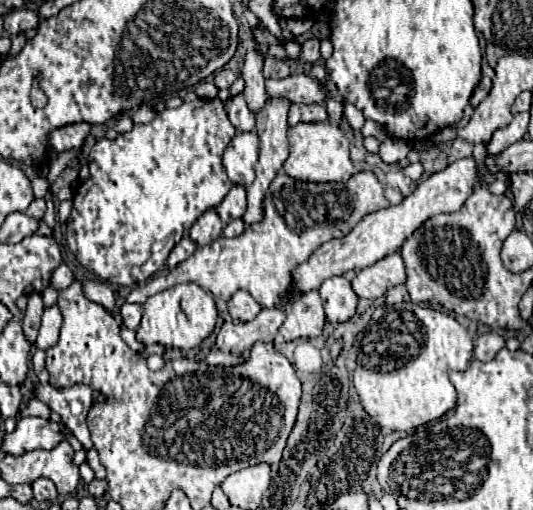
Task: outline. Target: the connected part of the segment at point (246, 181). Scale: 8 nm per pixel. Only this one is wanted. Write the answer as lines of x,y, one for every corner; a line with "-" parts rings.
236,133
224,151
224,169
228,179
236,185
250,187
254,181
254,165
258,161
258,135

